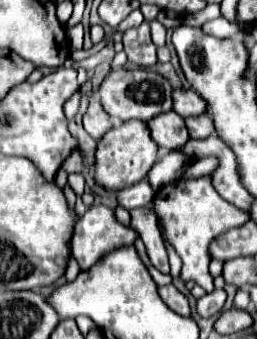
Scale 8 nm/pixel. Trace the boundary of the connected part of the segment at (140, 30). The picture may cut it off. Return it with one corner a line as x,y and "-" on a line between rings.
143,22
137,28
125,30
123,46
125,46
127,58
133,66
153,66
153,64
157,64
157,48
151,42
149,22

